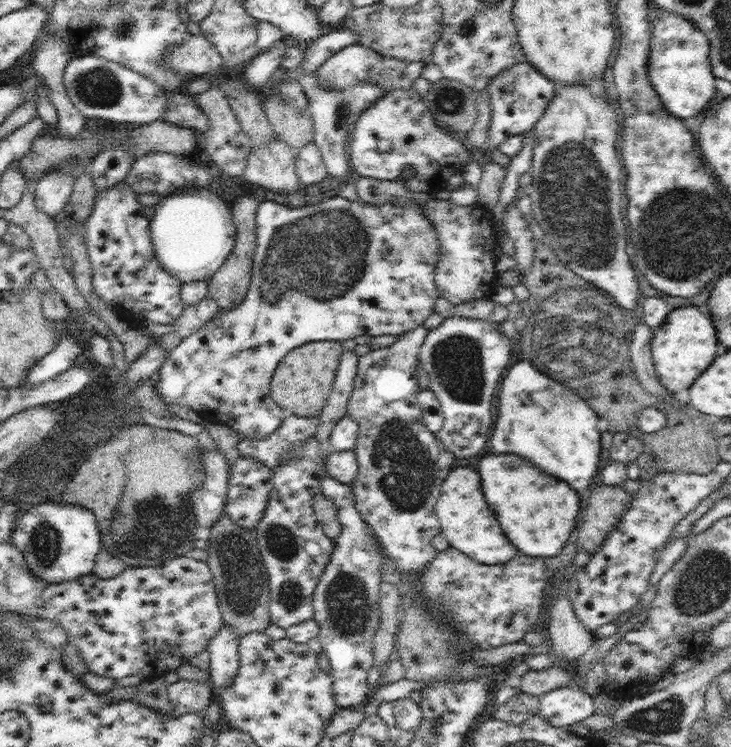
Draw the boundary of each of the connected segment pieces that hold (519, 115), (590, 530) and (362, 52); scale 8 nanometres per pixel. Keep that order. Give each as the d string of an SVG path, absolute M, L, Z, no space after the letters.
M528 60L515 64L492 77L488 88L492 118L484 148L496 149L509 136L532 130L544 115L546 105L554 97L555 87L553 80L540 73Z
M622 485L596 486L588 498L584 510L584 529L578 531L578 543L594 555L596 547L602 546L608 533L620 523L629 508L631 494Z
M356 42L342 47L330 55L330 58L320 65L316 73L318 73L318 83L320 83L318 87L320 89L344 89L344 87L350 87L358 81L368 79L368 81L380 85L384 92L388 92L394 89L412 89L412 84L421 75L424 65L424 61L408 62L404 59L384 56L372 48L364 47Z

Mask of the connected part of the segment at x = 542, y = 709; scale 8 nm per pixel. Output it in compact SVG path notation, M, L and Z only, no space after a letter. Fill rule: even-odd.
M578 683L547 692L539 699L538 713L556 727L570 727L594 712L594 699Z

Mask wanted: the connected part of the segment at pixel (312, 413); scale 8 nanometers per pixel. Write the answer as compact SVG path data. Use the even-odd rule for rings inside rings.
M316 341L288 351L276 367L271 379L271 398L286 414L296 413L303 417L316 417L323 410L333 390L339 360L342 356L340 341Z

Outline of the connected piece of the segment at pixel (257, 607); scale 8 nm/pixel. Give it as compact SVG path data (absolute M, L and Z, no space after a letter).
M224 513L211 527L207 542L210 556L206 564L213 576L223 622L234 627L238 640L254 631L264 632L271 623L269 574L256 543L256 535L234 523L230 515Z

